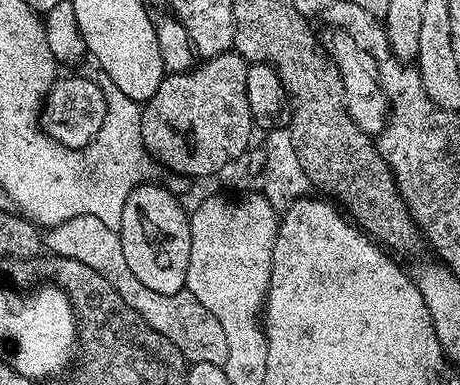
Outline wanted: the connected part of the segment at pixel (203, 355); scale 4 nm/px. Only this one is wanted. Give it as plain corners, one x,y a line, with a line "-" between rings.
77,215
77,219
65,219
65,223
50,226
45,233
45,249
48,254
57,257
77,259
77,263
85,263
85,267
93,267
93,271
109,279
117,295
121,295
121,299
125,299
125,303
129,303
129,307
133,307
133,311
137,311
137,315
141,315
153,331
165,335
169,343
176,345
188,363
195,364
196,361
199,365
222,367
227,362
229,343
225,343
225,331
221,331
221,323
217,323
215,316
201,307
201,303
197,303
195,296
189,292
161,295
157,291
149,291
149,287
145,287
145,283
129,271
118,232
105,227
101,219
93,215

